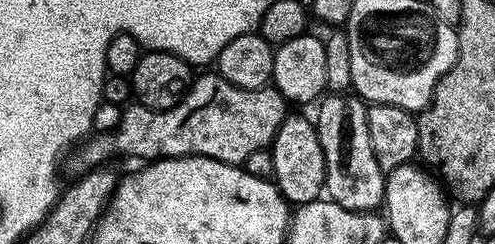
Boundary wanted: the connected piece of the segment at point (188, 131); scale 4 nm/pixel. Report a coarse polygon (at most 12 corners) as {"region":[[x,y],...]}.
{"region":[[208,71],[169,109],[132,103],[114,133],[67,158],[81,175],[116,152],[240,165],[286,116],[274,87]]}

